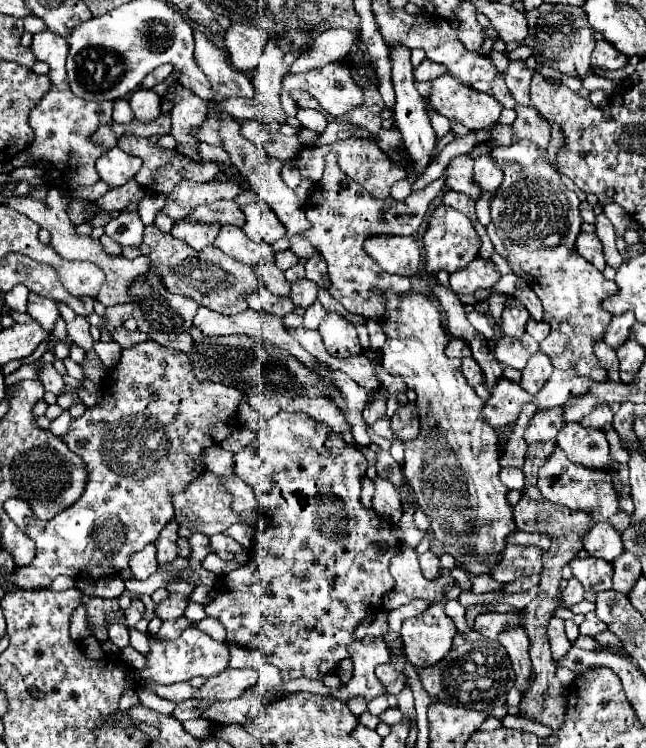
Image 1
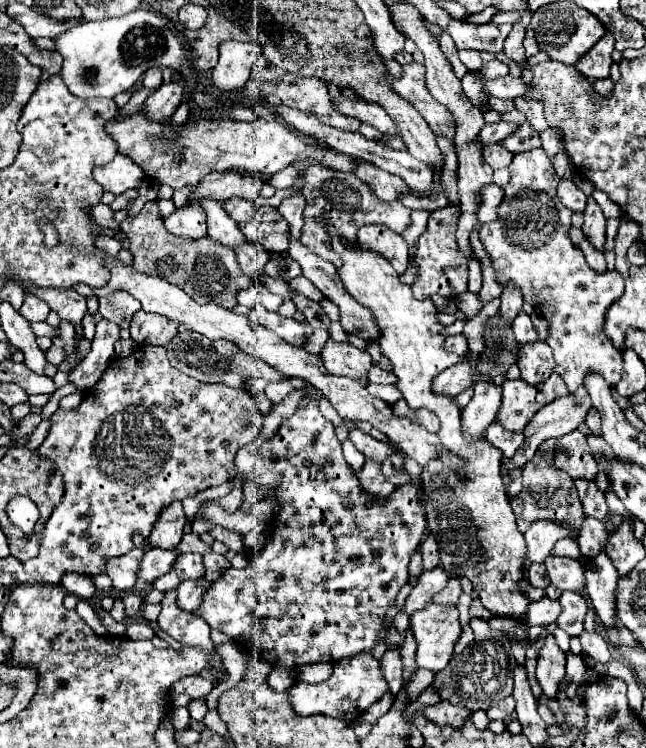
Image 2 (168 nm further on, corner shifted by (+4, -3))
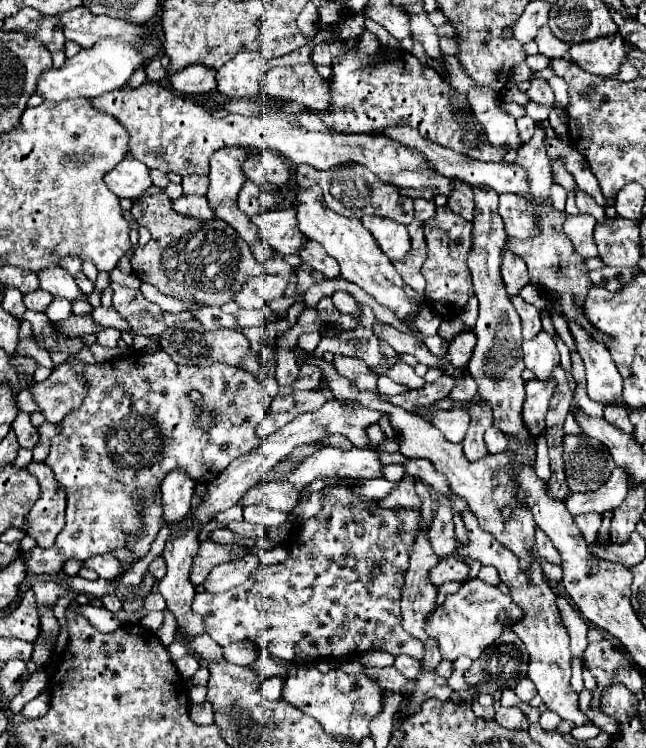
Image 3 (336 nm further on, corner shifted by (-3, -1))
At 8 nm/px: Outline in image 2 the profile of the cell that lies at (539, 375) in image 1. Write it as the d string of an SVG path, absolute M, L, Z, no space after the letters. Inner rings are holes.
M537 341L521 347L517 365L521 369L521 379L529 385L537 385L543 383L553 373L555 361L553 353L549 351L549 345L545 341Z

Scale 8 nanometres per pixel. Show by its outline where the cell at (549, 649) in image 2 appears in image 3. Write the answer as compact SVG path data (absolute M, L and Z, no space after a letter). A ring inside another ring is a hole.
M544 711L544 713L540 715L540 727L542 727L544 731L556 729L558 723L560 723L560 717L556 717L556 713L552 713L552 711Z

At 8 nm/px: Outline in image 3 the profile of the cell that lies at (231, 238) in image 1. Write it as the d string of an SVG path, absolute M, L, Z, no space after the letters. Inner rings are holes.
M224 147L210 157L210 187L208 201L216 209L224 199L236 199L246 175L242 163L248 159L248 151L242 147Z

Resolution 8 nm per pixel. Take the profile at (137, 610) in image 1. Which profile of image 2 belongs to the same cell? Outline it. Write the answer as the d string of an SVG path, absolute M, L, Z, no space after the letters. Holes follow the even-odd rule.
M127 591L123 595L123 603L125 603L125 613L127 617L133 617L135 613L139 613L141 609L141 595L139 593L133 593L133 591Z

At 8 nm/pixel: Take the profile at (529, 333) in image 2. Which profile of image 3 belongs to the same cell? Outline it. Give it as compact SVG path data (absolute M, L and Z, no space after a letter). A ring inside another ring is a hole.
M520 295L512 297L512 303L514 303L514 307L516 307L516 311L518 311L520 319L522 319L522 335L524 335L524 339L536 337L536 333L540 333L540 329L542 329L538 309L534 305L526 303Z

